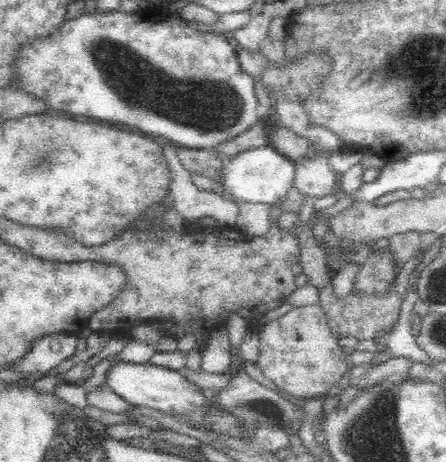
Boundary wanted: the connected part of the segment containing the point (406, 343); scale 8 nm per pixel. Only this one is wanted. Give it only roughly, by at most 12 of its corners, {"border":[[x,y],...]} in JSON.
{"border":[[410,286],[390,337],[388,356],[401,355],[407,364],[430,361],[411,335],[414,304]]}

